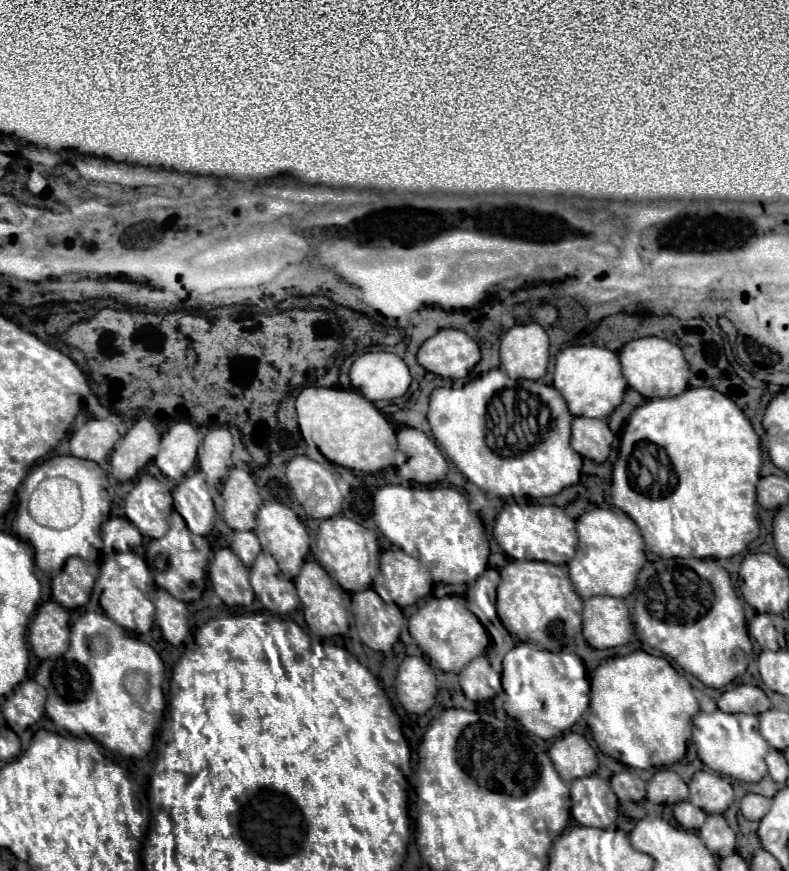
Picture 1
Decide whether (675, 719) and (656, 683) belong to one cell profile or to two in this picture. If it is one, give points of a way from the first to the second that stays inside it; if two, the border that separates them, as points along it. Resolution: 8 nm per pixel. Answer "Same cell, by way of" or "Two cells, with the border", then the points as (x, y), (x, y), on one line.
Same cell, by way of (669, 720), (662, 697)

